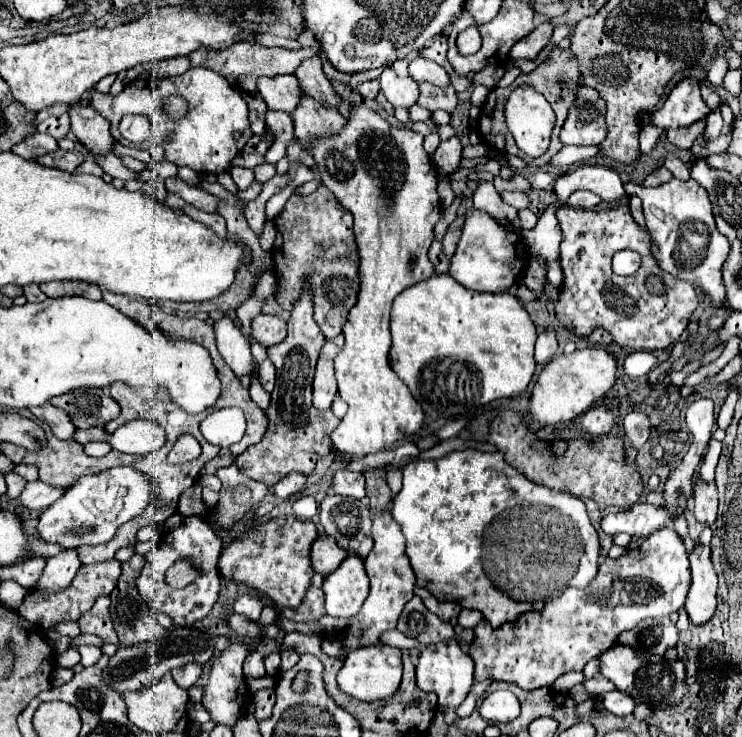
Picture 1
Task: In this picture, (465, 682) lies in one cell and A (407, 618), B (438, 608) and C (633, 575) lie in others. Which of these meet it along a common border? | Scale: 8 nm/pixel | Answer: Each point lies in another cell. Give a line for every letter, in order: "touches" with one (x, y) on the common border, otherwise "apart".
A: touches (434, 643)
B: apart
C: touches (473, 664)

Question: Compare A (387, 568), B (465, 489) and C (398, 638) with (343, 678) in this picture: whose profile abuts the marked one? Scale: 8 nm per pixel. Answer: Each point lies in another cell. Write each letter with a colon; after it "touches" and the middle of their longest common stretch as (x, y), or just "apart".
A: touches (360, 647)
B: apart
C: touches (392, 645)

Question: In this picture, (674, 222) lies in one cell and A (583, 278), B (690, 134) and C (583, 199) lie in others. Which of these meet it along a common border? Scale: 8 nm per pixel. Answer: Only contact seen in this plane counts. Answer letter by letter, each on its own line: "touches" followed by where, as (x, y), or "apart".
A: touches (662, 267)
B: apart
C: apart

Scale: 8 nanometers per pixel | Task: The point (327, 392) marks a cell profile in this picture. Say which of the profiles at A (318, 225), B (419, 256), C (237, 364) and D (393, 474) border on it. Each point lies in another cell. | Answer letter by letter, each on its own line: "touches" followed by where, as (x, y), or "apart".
A: touches (334, 337)
B: touches (334, 365)
C: apart
D: apart

